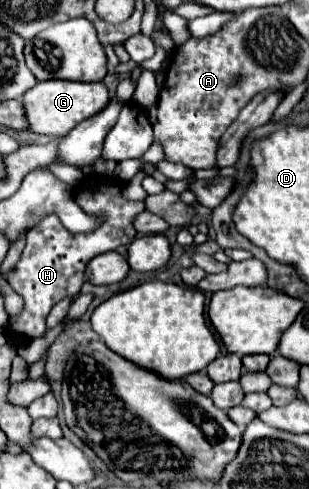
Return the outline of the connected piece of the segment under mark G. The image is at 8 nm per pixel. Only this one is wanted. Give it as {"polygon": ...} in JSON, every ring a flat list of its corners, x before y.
{"polygon":[[62,79,40,81,32,89,28,89,22,97,28,129,40,135,54,135,54,137,68,135,80,121,102,111,108,101,110,93,104,83,80,83,80,81,62,81]]}

